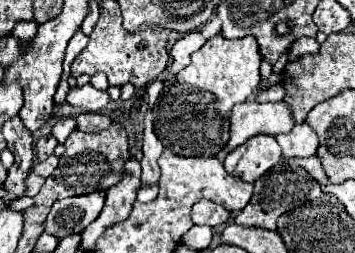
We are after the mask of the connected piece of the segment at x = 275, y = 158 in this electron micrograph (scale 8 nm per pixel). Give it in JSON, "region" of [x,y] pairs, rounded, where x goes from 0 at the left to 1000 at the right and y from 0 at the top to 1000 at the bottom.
{"region":[[[727,530],[693,569],[642,601],[631,664],[687,719],[721,719],[783,640],[794,640],[794,609],[777,545],[755,530]]]}

